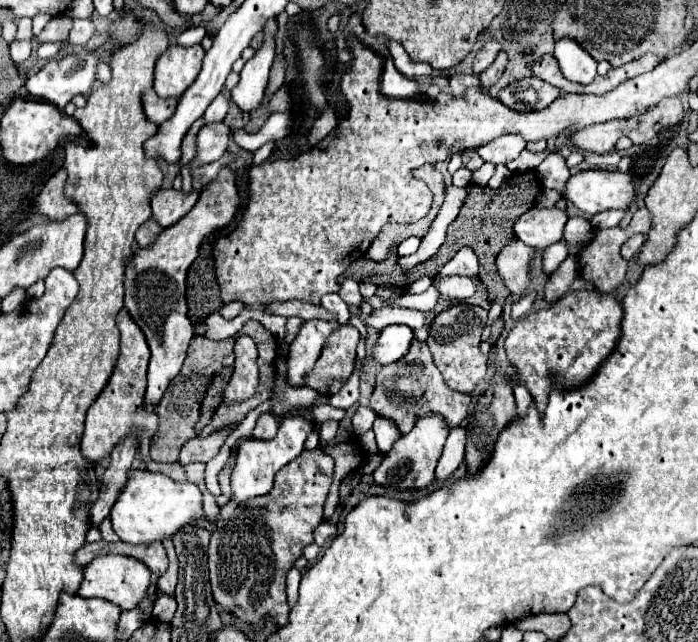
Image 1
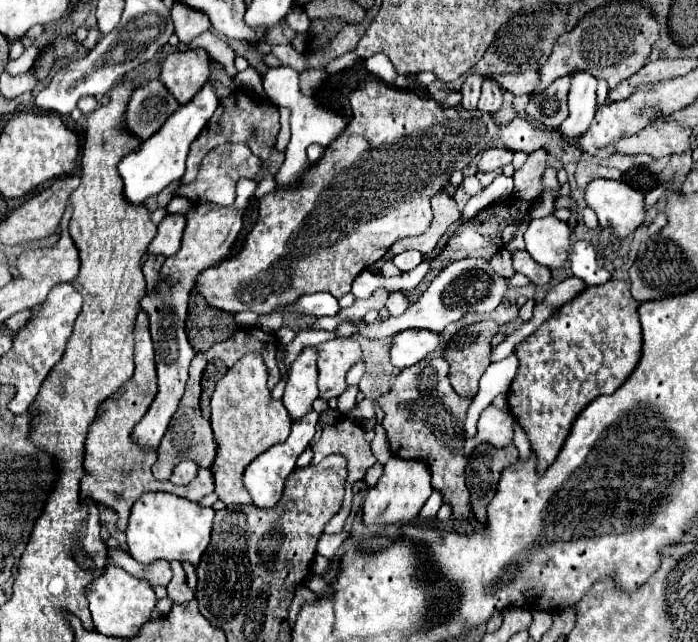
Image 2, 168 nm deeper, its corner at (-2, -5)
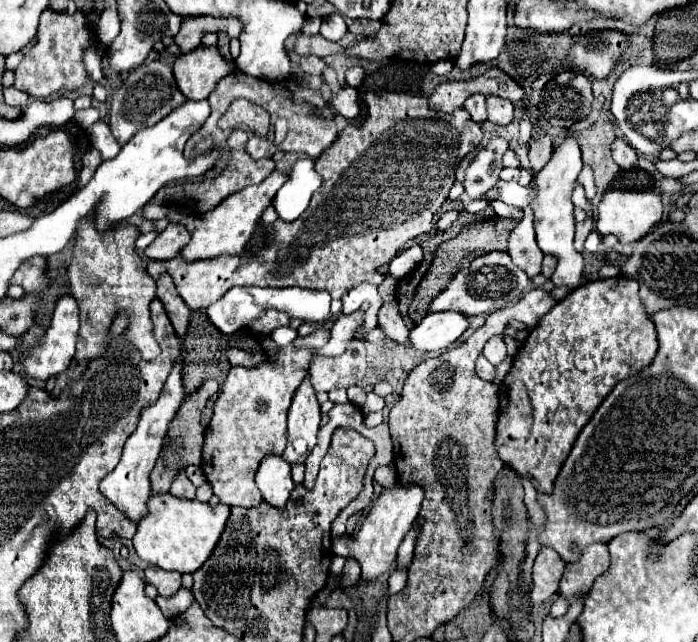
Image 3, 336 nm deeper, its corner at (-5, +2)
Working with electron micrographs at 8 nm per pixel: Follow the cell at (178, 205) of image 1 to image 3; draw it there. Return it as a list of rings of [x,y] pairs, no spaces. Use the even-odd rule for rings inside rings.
[[[171,222],[147,248],[145,256],[151,260],[169,260],[175,258],[177,252],[189,242],[191,234],[183,224]]]

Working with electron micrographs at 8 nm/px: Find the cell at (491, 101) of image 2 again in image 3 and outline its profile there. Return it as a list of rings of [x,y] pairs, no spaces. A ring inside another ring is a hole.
[[[487,96],[487,116],[495,124],[509,124],[513,120],[511,100],[503,100],[499,96]]]

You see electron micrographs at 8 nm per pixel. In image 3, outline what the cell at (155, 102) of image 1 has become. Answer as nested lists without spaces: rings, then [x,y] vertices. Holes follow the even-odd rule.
[[[155,60],[149,64],[139,66],[133,70],[119,88],[115,88],[111,96],[111,114],[109,114],[109,126],[117,142],[123,146],[127,144],[139,130],[147,126],[155,126],[159,120],[163,120],[173,108],[181,106],[185,102],[185,96],[179,92],[171,66]]]

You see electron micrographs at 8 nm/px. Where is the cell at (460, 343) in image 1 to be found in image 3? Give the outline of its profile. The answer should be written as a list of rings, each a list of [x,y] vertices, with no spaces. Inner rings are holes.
[[[479,356],[479,358],[477,358],[477,362],[475,362],[475,374],[477,374],[479,378],[483,378],[483,380],[491,382],[491,380],[493,380],[493,376],[495,376],[495,366],[493,366],[491,362],[487,362],[487,358],[485,358],[485,356]]]

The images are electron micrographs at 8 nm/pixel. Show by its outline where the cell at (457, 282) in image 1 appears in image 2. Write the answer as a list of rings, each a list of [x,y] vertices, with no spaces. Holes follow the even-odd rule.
[[[462,259],[450,263],[446,269],[438,273],[438,277],[430,283],[424,295],[410,305],[400,317],[390,317],[388,321],[374,321],[372,325],[364,321],[356,321],[360,331],[368,339],[386,339],[404,329],[432,329],[442,331],[446,325],[462,319],[466,313],[490,313],[494,311],[508,291],[508,279],[496,273],[486,259]]]

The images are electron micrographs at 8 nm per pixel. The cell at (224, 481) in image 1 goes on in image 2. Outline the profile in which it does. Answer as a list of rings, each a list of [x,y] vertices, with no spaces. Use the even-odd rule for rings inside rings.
[[[246,355],[216,383],[210,399],[212,431],[216,441],[216,459],[212,463],[218,499],[226,505],[250,505],[252,497],[242,483],[246,467],[272,445],[284,443],[290,435],[290,419],[280,399],[272,399],[266,385],[266,365],[260,355]]]

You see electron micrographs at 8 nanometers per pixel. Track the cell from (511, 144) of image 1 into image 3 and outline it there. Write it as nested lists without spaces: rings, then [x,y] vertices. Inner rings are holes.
[[[497,136],[479,150],[479,154],[473,158],[471,166],[465,172],[463,186],[465,186],[465,192],[469,194],[469,198],[479,198],[499,180],[499,172],[503,168],[501,156],[505,154],[507,148],[509,148],[507,140]]]

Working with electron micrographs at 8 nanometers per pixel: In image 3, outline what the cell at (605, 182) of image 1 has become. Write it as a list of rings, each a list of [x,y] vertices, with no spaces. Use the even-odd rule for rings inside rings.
[[[607,190],[597,206],[597,230],[607,236],[613,234],[621,244],[643,238],[663,216],[661,196],[655,192],[633,192],[633,190]]]

